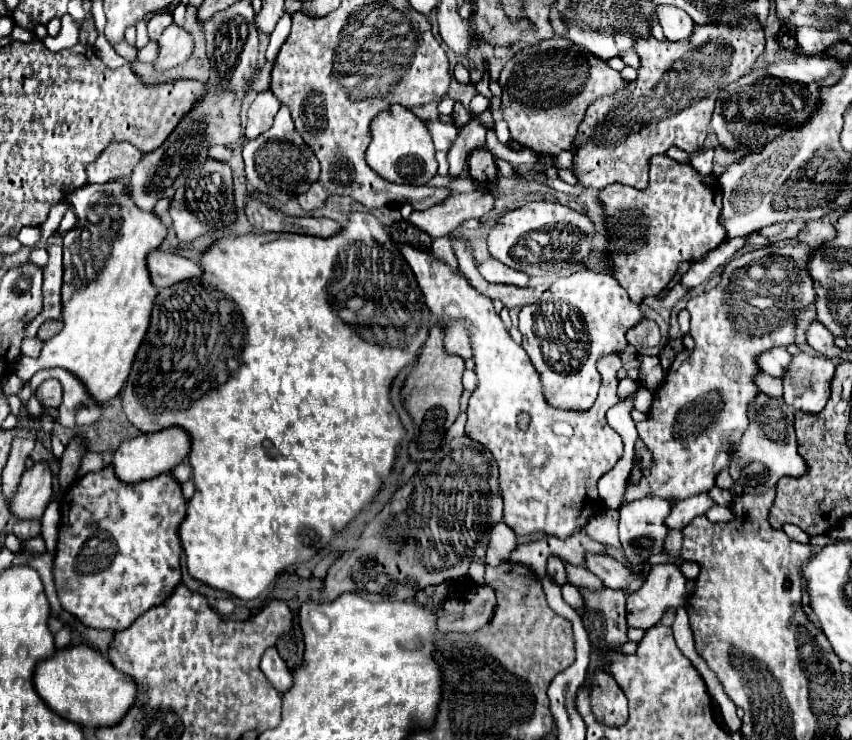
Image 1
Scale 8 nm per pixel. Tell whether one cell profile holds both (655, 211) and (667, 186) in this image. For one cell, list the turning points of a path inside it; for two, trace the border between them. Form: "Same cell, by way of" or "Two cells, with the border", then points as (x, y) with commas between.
Same cell, by way of (652, 204), (660, 189)

